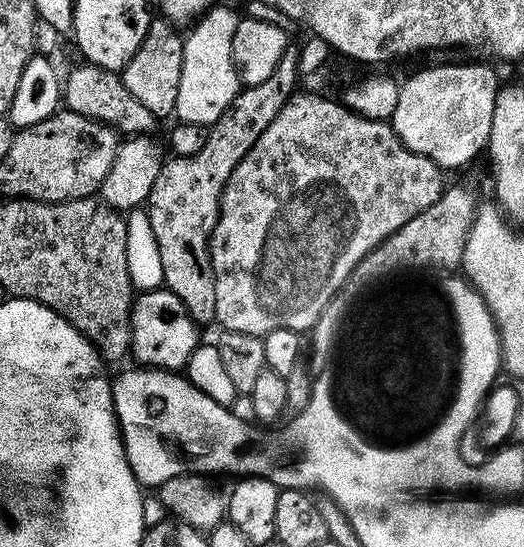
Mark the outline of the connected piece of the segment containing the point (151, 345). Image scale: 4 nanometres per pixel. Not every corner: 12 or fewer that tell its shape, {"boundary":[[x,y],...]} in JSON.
{"boundary":[[141,292],[130,310],[130,355],[181,372],[200,345],[180,297]]}

